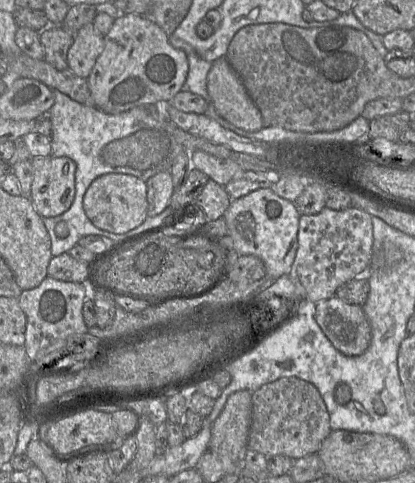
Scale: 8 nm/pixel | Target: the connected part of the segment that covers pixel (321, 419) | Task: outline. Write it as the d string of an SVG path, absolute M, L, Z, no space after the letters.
M281 377L252 392L252 414L248 449L266 457L286 455L299 459L320 449L331 433L330 416L319 390L297 377Z

